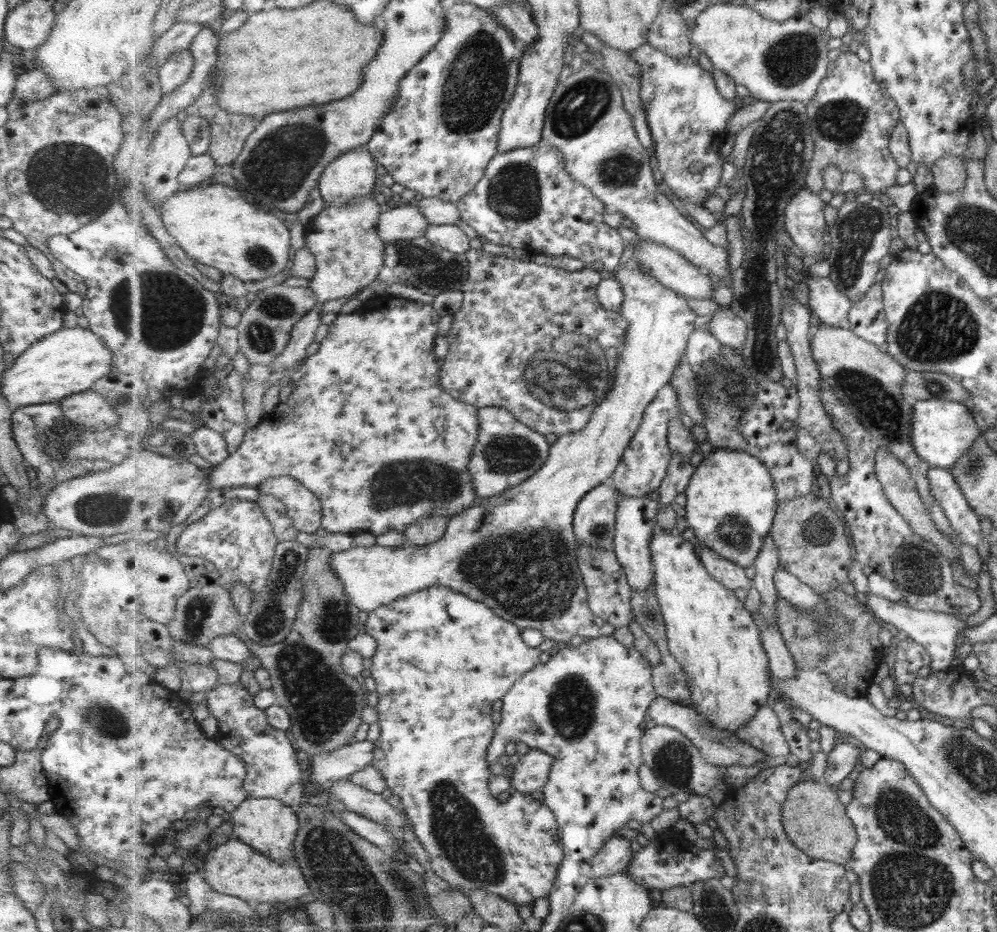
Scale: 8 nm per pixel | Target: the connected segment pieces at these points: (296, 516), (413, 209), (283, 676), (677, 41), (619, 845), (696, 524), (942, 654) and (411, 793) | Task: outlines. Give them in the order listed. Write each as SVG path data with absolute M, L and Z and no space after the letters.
M271 477L258 486L260 492L280 498L288 506L293 527L299 531L315 533L322 529L324 511L320 498L313 491L291 477Z
M400 204L386 210L380 216L377 232L387 248L387 244L425 237L430 222L426 216L415 206Z
M310 547L305 574L303 575L304 597L299 605L299 612L293 630L287 638L274 646L263 646L258 642L251 642L249 648L255 652L261 660L260 664L271 675L275 694L275 705L283 706L291 715L293 726L293 742L298 750L313 756L315 754L327 754L341 750L343 746L349 746L349 741L354 734L359 732L361 711L367 707L367 694L360 677L352 676L344 671L343 658L348 650L348 642L359 634L359 614L361 609L353 604L348 595L344 582L340 576L334 573L330 560L332 550L327 547Z
M665 7L652 25L648 34L651 46L673 57L684 57L691 52L692 30L680 12Z
M619 835L611 837L595 858L593 858L594 879L611 876L628 868L633 860L633 844Z
M714 448L694 469L685 494L685 518L689 524L689 532L723 558L744 567L754 564L764 548L764 538L772 532L780 504L769 467L760 458L746 451Z
M867 592L863 596L870 611L881 621L892 624L897 629L904 631L909 640L919 643L930 658L929 668L931 671L938 671L949 667L953 654L953 640L961 628L961 619L955 619L951 614L944 612L931 612L930 610L917 610L905 602L896 603L874 592Z
M446 586L429 587L420 590L419 593L398 598L391 604L380 606L379 609L368 613L365 622L366 633L377 639L379 648L372 658L370 676L378 681L376 692L380 698L375 708L379 713L377 722L381 732L380 737L375 741L375 758L371 761L371 765L379 768L383 777L387 779L389 790L393 795L400 797L400 802L404 806L403 811L414 828L414 834L429 854L431 869L438 877L445 880L451 889L461 892L486 890L519 906L532 905L537 898L549 898L560 870L560 864L564 862L564 843L561 840L556 814L543 801L533 799L530 793L524 794L516 790L513 795L504 798L493 795L492 788L489 787L493 775L489 770L488 760L488 749L496 734L495 722L493 722L493 702L502 700L525 673L540 664L543 650L527 646L521 638L520 627L506 618L501 618L501 615L488 604Z

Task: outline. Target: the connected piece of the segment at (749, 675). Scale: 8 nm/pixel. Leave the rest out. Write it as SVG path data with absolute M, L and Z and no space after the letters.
M662 529L660 533L657 533L655 537L652 538L652 561L654 564L654 588L656 588L656 593L659 599L659 604L661 605L661 610L666 622L666 629L668 632L668 647L673 653L673 656L681 663L681 666L688 672L691 688L692 688L692 699L693 699L693 710L697 710L701 714L701 718L705 718L707 722L711 722L715 728L735 736L736 730L743 728L753 716L758 717L762 709L770 707L769 700L772 690L772 667L770 666L770 660L768 657L767 650L764 649L763 638L761 638L761 633L759 626L753 618L752 612L745 609L743 606L743 601L738 600L735 596L735 592L729 587L723 586L716 578L713 578L712 574L709 574L707 568L705 568L704 562L701 560L700 556L697 556L693 544L687 541L686 534L677 534L675 530L670 531L667 529Z

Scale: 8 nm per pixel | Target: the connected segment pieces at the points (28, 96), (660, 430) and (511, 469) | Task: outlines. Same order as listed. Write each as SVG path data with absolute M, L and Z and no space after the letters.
M32 69L15 77L12 97L23 102L39 102L55 92L42 70Z
M671 381L660 390L660 393L649 404L644 414L644 421L640 424L640 429L625 451L615 474L611 476L614 487L620 494L643 497L653 490L659 490L667 476L673 458L673 452L668 443L669 420L678 418L679 410L682 410L680 395L677 394Z
M497 406L480 408L480 438L468 468L476 494L483 498L494 497L527 481L543 468L551 448L545 434L521 422L512 411Z

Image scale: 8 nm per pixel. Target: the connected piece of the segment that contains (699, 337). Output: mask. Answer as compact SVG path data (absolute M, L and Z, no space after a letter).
M697 328L693 330L689 340L688 349L685 353L685 360L689 366L702 366L707 362L715 362L715 359L720 357L723 344L709 331Z

